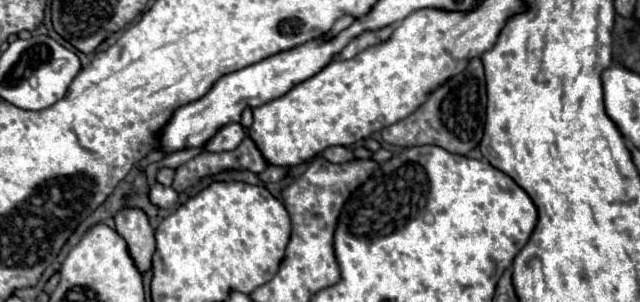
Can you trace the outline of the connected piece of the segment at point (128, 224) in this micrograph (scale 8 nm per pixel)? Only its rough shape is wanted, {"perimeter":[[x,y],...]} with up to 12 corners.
{"perimeter":[[138,208],[116,214],[116,232],[146,274],[156,252],[154,230]]}

